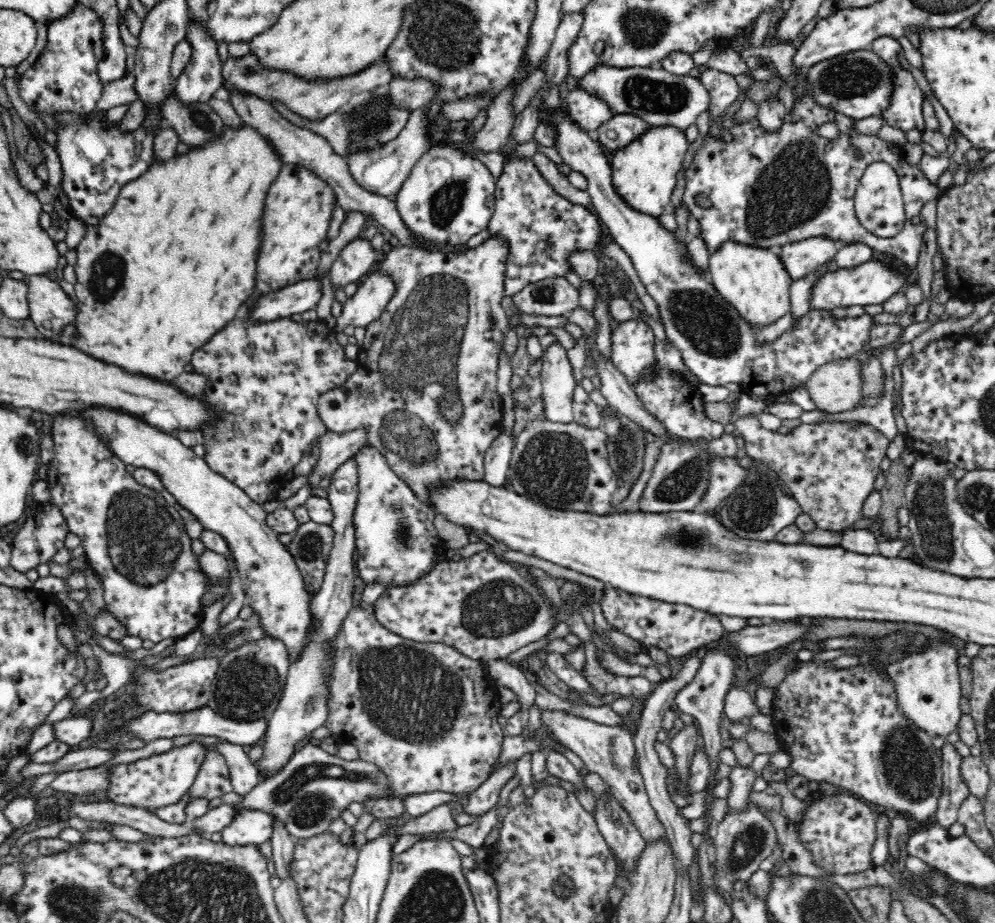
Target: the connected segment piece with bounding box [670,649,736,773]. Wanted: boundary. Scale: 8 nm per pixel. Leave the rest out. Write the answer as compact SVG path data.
M712 650L702 661L700 669L692 682L684 686L675 697L673 706L678 715L686 719L694 719L698 723L701 744L703 750L706 751L708 759L710 759L711 773L716 772L716 768L720 764L718 760L720 750L722 750L722 737L720 737L720 716L722 716L723 707L725 706L725 698L728 690L731 688L732 674L734 672L735 660L724 650Z

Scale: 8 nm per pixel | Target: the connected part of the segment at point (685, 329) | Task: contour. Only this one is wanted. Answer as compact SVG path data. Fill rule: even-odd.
M542 100L538 108L538 124L545 123L554 129L556 143L552 147L558 151L564 164L588 180L587 192L592 197L597 218L606 224L612 240L628 254L640 281L658 303L667 338L671 338L673 345L682 353L685 365L701 383L724 386L728 382L738 382L741 392L773 401L798 386L806 386L806 380L820 366L838 359L849 359L864 350L870 338L872 317L865 313L833 320L830 311L826 310L808 311L780 338L763 345L756 343L754 336L758 330L720 296L710 277L698 274L693 263L682 262L682 254L687 249L678 245L674 233L666 231L658 219L626 206L614 191L611 164L596 137L580 128L563 102L553 110L544 108L543 103Z

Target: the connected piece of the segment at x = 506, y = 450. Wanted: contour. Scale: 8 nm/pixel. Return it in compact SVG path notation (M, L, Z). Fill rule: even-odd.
M502 431L500 436L492 442L492 446L485 452L482 481L496 487L504 485L507 470L510 468L513 448L512 435Z

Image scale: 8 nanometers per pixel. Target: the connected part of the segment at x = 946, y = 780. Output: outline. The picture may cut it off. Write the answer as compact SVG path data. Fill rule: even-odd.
M947 743L941 749L942 794L934 814L944 828L958 820L962 803L971 795L961 775L962 758L956 753L954 745Z

